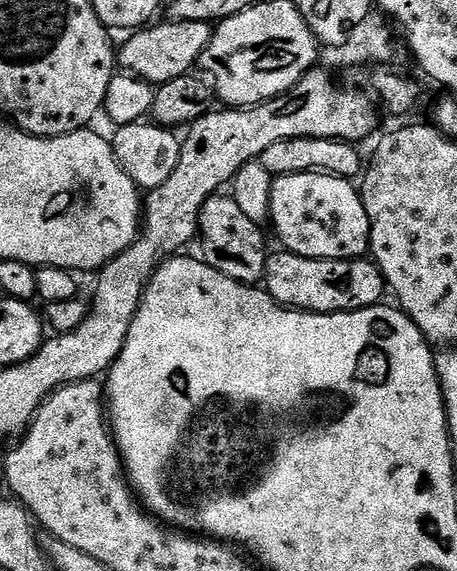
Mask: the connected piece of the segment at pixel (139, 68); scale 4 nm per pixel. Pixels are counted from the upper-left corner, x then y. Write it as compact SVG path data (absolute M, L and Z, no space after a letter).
M165 19L163 23L153 23L151 26L133 31L129 35L132 37L118 48L119 67L125 73L138 76L153 86L189 75L199 65L200 56L206 50L214 31L213 25L206 22L178 22Z

